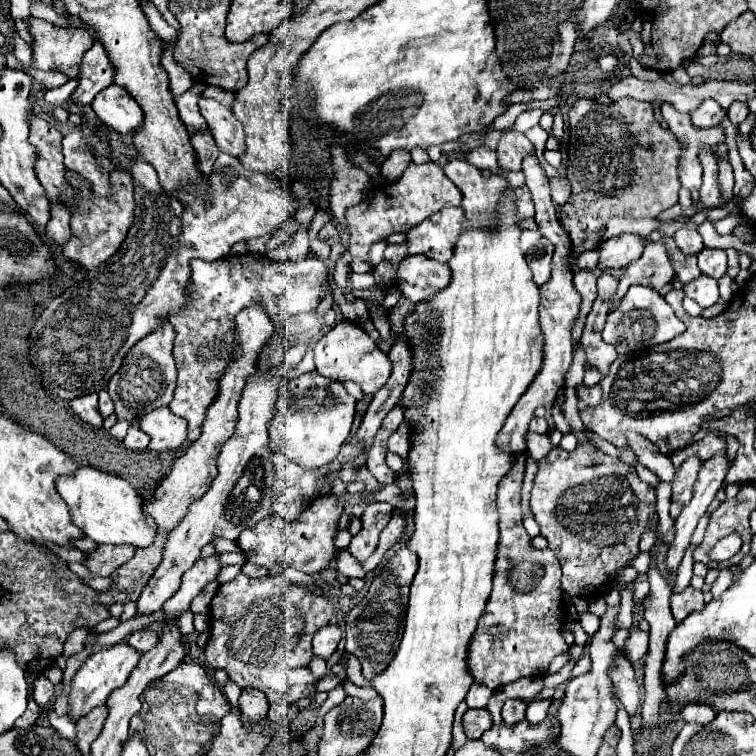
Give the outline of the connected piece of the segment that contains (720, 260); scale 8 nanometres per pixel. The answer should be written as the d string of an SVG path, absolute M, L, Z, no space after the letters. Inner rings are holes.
M702 249L696 257L698 257L698 267L704 275L720 279L726 273L726 253L724 253L724 249Z

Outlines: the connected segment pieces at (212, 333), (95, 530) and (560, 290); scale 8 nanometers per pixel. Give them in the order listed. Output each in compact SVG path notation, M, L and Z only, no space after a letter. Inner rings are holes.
M262 253L230 255L218 261L192 259L190 303L184 313L172 315L174 325L174 359L178 367L178 387L170 409L188 421L188 441L202 433L204 413L214 401L220 377L234 349L234 317L248 305L260 303L274 323L274 333L292 339L293 317L296 313L312 311L324 297L322 283L328 279L328 265L320 259L304 259L300 263L284 263Z
M80 467L76 475L60 477L56 483L60 497L70 509L72 521L96 543L128 543L142 549L154 543L156 521L144 513L144 499L128 481L94 467Z
M536 153L524 157L522 171L524 171L532 201L536 205L534 221L538 223L540 233L554 243L554 255L552 255L552 277L544 285L540 285L540 327L542 327L542 337L544 337L544 361L542 361L542 367L536 373L534 381L530 383L530 387L516 403L516 409L512 409L512 413L508 415L504 429L500 431L500 445L508 445L508 449L512 449L512 453L526 451L526 433L528 433L528 423L534 417L534 409L540 405L552 405L556 401L558 391L564 385L564 375L572 363L572 327L578 319L578 311L580 311L580 303L582 303L582 297L572 283L574 271L568 271L568 257L572 253L572 243L558 219L556 207L550 199L548 177L546 177L546 171L542 169Z

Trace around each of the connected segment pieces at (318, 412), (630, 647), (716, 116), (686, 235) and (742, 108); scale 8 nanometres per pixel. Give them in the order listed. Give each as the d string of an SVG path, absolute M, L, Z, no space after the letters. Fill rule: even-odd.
M318 371L304 373L296 379L290 379L288 383L292 385L292 391L288 391L288 385L286 385L286 391L280 395L280 405L276 405L276 417L272 417L272 425L268 431L270 433L270 445L274 451L286 455L290 461L296 461L304 469L322 467L328 461L332 461L332 457L336 457L336 453L340 451L340 445L344 445L344 441L348 439L350 427L354 421L356 401L346 393L342 383L328 381Z
M640 629L632 631L630 637L626 639L624 649L622 649L624 657L628 657L630 661L638 661L646 655L646 651L648 651L648 633L644 633Z
M704 99L704 101L700 103L700 107L690 113L692 125L698 127L698 129L716 127L716 125L722 121L724 115L726 115L726 113L722 111L722 107L720 107L714 99Z
M680 229L674 235L676 247L684 253L684 255L696 255L704 245L702 245L702 237L696 229Z
M734 101L730 107L728 107L728 117L734 125L740 125L746 117L748 117L748 105L742 103L742 101Z

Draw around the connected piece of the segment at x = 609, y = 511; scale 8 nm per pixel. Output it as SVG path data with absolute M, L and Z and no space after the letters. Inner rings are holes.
M578 445L572 453L554 447L538 461L530 507L540 525L540 535L546 537L548 547L556 553L562 565L562 589L574 597L598 597L602 577L612 577L616 569L624 567L638 555L640 535L648 531L648 517L656 509L656 491L638 477L634 467L604 453L594 453L590 445Z

